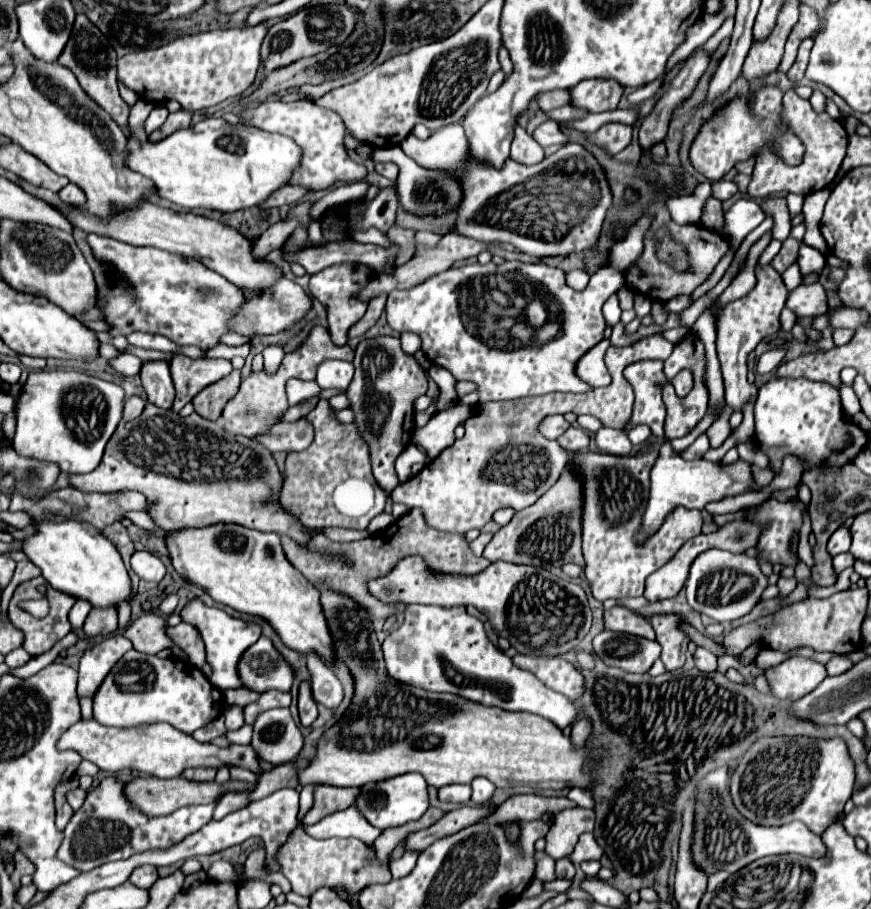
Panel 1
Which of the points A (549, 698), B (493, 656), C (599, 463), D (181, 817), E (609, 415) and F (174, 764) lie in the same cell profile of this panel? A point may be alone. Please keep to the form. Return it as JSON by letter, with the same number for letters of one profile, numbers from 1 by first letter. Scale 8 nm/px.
{"A":1,"B":1,"C":2,"D":3,"E":4,"F":5}

